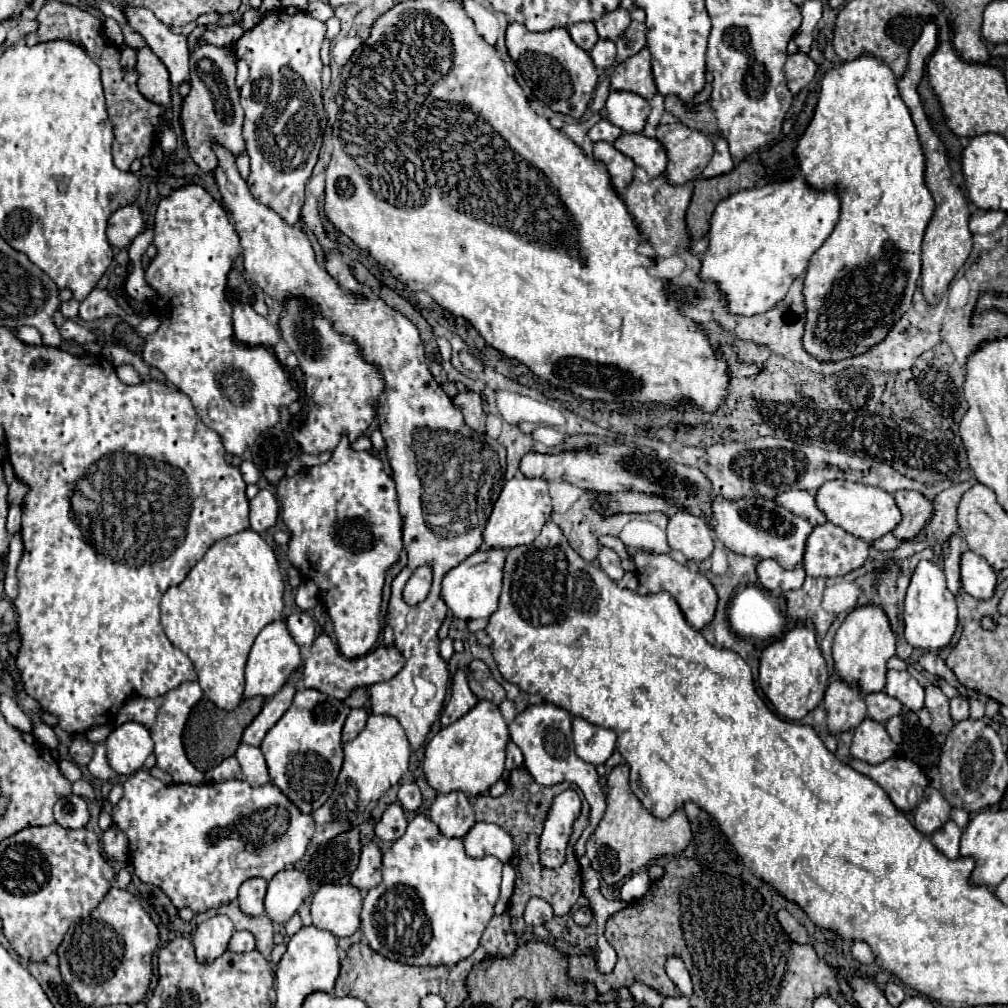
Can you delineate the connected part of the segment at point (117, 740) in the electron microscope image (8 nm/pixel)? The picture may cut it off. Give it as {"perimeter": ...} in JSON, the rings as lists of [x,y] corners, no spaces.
{"perimeter":[[[128,721],[116,727],[106,739],[106,757],[120,775],[132,775],[142,769],[146,757],[154,751],[154,741],[144,725]]]}

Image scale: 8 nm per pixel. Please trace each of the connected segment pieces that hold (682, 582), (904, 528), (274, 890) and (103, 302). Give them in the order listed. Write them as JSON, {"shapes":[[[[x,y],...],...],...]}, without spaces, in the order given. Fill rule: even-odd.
{"shapes":[[[[638,551],[634,557],[634,567],[638,573],[638,593],[640,595],[648,595],[648,593],[656,593],[656,591],[668,591],[676,603],[680,605],[686,621],[694,627],[694,629],[702,629],[704,625],[708,625],[714,619],[714,611],[716,611],[716,601],[718,595],[712,587],[712,583],[702,575],[702,573],[694,573],[690,571],[686,565],[674,561],[670,555],[654,555],[654,553],[646,553],[646,551]]],[[[896,491],[894,501],[902,511],[902,523],[892,531],[894,537],[914,537],[932,517],[932,503],[918,491]]],[[[288,867],[274,875],[268,883],[264,907],[266,915],[276,923],[286,923],[310,895],[310,883],[304,873]]],[[[106,289],[90,291],[90,295],[80,303],[78,317],[82,321],[94,321],[106,315],[122,315],[122,309],[116,305],[116,301],[108,295]]]]}

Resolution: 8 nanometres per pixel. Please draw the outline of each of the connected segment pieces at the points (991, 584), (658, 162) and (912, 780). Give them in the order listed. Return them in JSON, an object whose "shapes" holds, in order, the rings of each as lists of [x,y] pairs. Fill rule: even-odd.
{"shapes":[[[[964,551],[960,557],[960,585],[976,599],[990,599],[996,589],[996,573],[986,559]]],[[[622,133],[616,141],[614,147],[628,155],[638,167],[648,171],[648,177],[654,179],[666,171],[668,165],[668,155],[662,143],[656,139],[650,139],[642,133]]],[[[848,757],[848,763],[856,769],[856,771],[862,771],[864,775],[868,775],[872,781],[876,781],[888,795],[890,799],[894,801],[894,805],[900,809],[900,811],[910,811],[910,803],[906,799],[908,795],[908,789],[912,785],[924,789],[928,785],[928,779],[926,775],[920,771],[920,767],[910,761],[910,759],[902,759],[902,757],[892,757],[892,759],[886,759],[884,763],[878,763],[878,765],[870,765],[870,763],[864,763],[864,761],[858,761],[854,757]]]]}

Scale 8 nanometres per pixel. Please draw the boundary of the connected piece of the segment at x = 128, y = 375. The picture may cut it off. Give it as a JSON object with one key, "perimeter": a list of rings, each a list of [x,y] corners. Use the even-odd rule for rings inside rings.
{"perimeter":[[[120,365],[120,367],[116,369],[116,373],[118,373],[120,381],[126,383],[126,385],[136,385],[136,383],[142,381],[140,375],[138,375],[138,371],[136,371],[132,365]]]}

